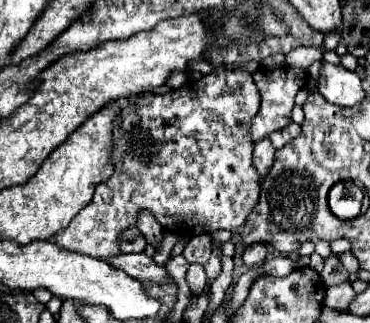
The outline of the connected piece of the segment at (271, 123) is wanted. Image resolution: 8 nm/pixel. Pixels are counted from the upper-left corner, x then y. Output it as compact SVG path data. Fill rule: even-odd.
M287 65L279 67L279 69L257 69L253 73L253 81L261 93L261 109L255 115L253 125L251 125L251 137L253 137L253 141L257 141L291 123L291 109L295 105L295 95L299 89L303 89L307 85L307 73L301 69L295 69L295 67L287 67Z

